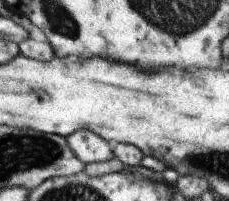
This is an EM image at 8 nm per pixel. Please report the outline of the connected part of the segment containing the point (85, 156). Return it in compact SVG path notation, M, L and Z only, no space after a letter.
M77 130L66 137L66 140L77 158L85 164L109 162L116 158L113 154L112 143L93 131Z

